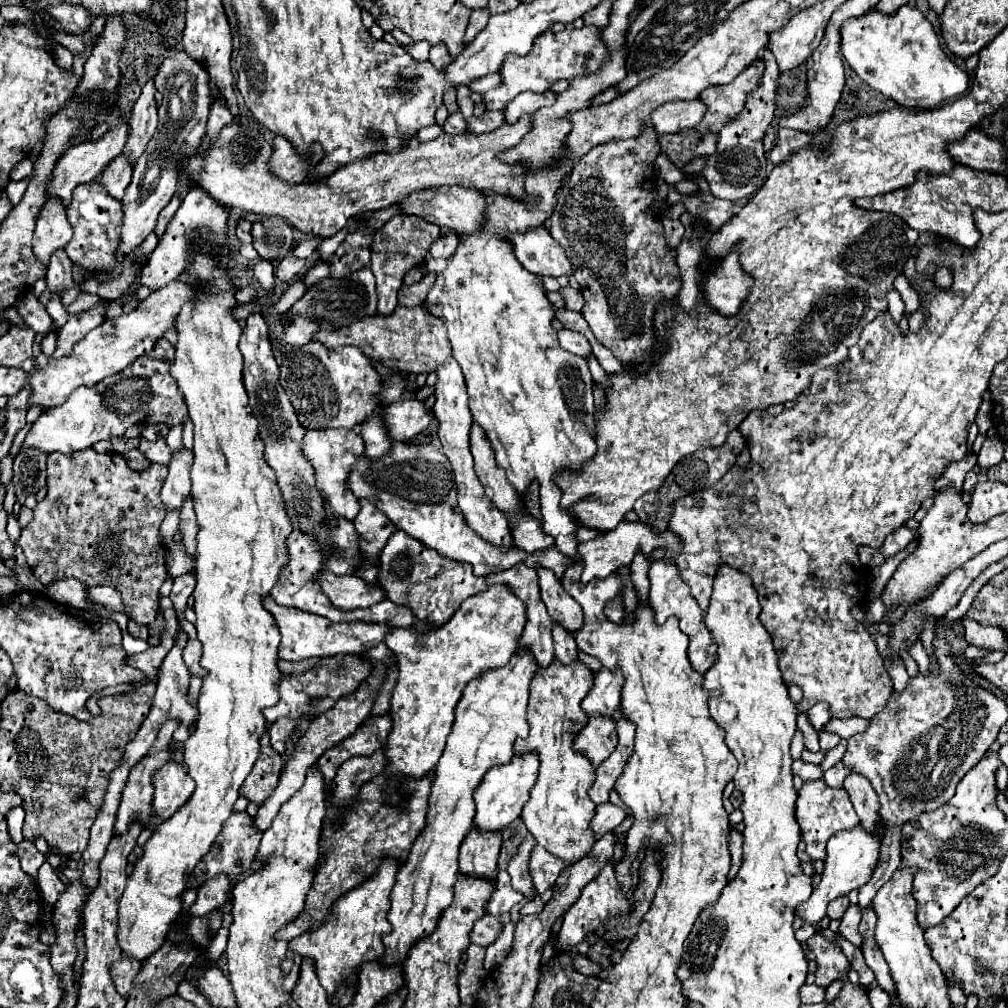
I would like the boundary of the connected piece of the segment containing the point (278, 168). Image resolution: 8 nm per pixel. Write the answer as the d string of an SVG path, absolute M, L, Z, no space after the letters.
M275 139L273 155L269 159L269 169L283 181L283 183L303 183L305 181L305 163L299 165L297 151L285 139Z

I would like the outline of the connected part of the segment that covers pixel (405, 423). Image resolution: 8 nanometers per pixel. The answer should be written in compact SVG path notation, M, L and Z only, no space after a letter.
M419 399L391 403L383 415L389 435L397 441L411 441L415 435L425 431L435 421L433 411L427 411L427 401Z

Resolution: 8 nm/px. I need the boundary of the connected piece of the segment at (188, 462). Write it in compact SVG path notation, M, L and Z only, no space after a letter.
M183 449L171 457L169 475L161 489L161 499L167 507L167 511L181 511L183 503L191 497L191 491L189 491L191 465L193 465L193 453L187 449Z

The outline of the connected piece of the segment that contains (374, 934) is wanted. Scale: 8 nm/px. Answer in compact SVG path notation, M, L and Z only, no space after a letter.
M393 859L385 861L385 865L379 867L377 875L373 875L369 881L365 881L355 891L349 891L341 899L337 899L337 903L333 905L331 917L321 927L313 929L311 933L303 933L301 937L295 937L289 943L289 955L281 963L281 969L285 971L285 975L289 975L293 967L293 957L299 955L299 957L309 957L315 961L317 975L329 997L337 993L337 987L341 983L353 981L357 985L359 965L383 955L385 945L381 937L391 931L387 913L391 909L391 889L395 885L397 869L399 867Z

